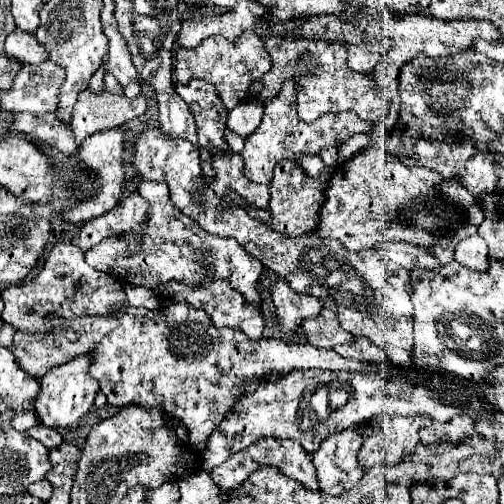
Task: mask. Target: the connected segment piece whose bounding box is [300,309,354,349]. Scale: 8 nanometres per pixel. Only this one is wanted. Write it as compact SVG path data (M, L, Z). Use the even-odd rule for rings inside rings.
M322 309L322 313L316 319L306 319L300 329L308 339L308 343L314 347L334 349L336 345L342 345L342 343L354 343L354 335L344 331L334 311L328 311L328 309Z

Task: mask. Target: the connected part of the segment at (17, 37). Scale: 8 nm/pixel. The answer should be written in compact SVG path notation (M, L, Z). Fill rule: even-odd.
M16 29L6 37L4 49L10 57L22 61L22 63L42 63L46 61L46 49L34 39L32 33Z

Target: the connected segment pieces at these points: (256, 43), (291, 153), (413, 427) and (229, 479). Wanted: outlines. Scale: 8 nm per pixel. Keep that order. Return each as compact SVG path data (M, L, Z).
M246 31L240 35L234 43L226 41L224 37L206 37L196 49L178 49L174 55L176 67L176 79L190 79L190 77L202 77L208 83L212 83L218 91L218 97L224 101L224 107L236 107L246 101L250 87L262 79L264 73L270 69L270 55L266 53L262 39L258 37L256 31Z
M286 81L280 89L280 95L270 99L270 103L264 105L264 115L260 127L244 139L244 151L240 153L244 159L244 175L258 185L266 185L272 179L272 171L276 163L280 161L294 161L298 163L298 155L318 155L324 147L336 147L346 143L356 133L368 133L374 129L376 123L366 123L364 119L358 119L358 115L350 111L342 113L326 113L314 123L302 123L298 119L298 113L294 111L294 83Z
M378 415L360 427L366 435L358 454L358 461L366 465L390 463L398 465L404 457L412 455L420 443L420 429L430 425L428 417L384 417Z
M274 437L258 439L250 447L230 455L228 461L224 461L220 467L214 467L210 471L210 477L222 491L230 491L230 489L238 487L238 483L244 483L250 477L250 471L256 471L258 467L278 467L278 471L282 471L284 475L290 475L290 479L298 479L298 483L302 483L302 487L320 491L318 477L314 475L314 465L312 465L310 455L304 451L304 447L300 443L294 443L290 439L274 439Z

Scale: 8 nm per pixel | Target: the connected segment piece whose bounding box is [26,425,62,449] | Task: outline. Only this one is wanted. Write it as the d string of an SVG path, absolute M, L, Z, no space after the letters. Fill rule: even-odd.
M44 425L32 427L32 429L29 429L26 433L32 437L32 439L38 439L38 441L40 441L42 445L46 445L48 449L54 449L54 447L58 447L58 445L62 443L60 433L58 433L56 429L48 429L48 427L44 427Z

